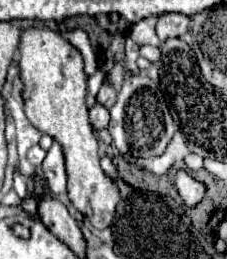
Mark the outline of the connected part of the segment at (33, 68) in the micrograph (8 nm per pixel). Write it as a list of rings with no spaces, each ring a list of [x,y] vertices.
[[[27,27],[21,33],[19,41],[19,71],[21,71],[21,81],[23,81],[23,101],[25,101],[25,115],[35,125],[41,133],[51,135],[61,147],[65,155],[65,167],[67,167],[67,193],[71,205],[81,211],[93,227],[105,229],[111,225],[115,217],[115,207],[119,203],[119,189],[117,185],[107,179],[99,165],[99,155],[97,155],[97,137],[89,125],[89,111],[85,105],[85,93],[87,93],[87,75],[83,71],[83,57],[79,49],[75,49],[69,41],[65,41],[57,31],[49,27]]]

